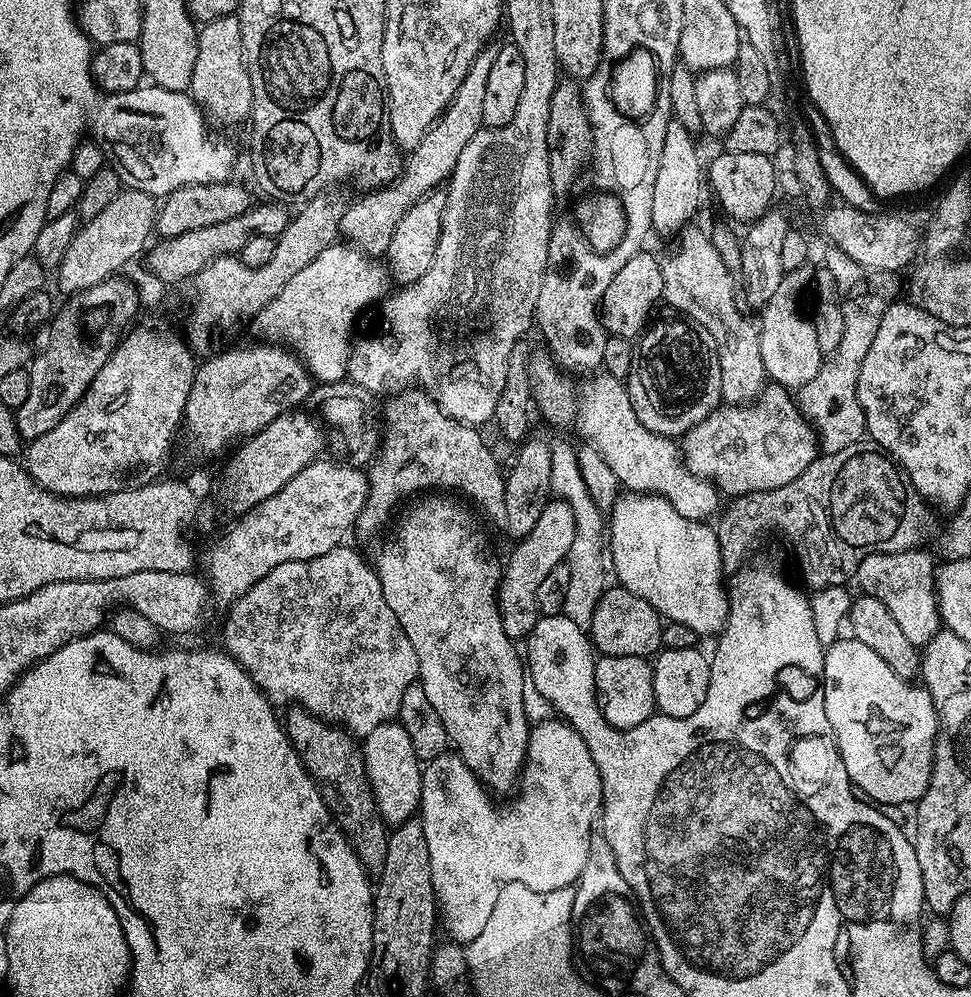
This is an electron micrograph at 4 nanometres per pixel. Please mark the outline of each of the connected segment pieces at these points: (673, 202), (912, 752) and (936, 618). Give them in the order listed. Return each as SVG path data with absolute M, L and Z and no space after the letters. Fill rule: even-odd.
M669 122L666 126L666 138L662 142L662 159L658 162L658 175L654 177L654 199L650 201L652 215L652 232L661 232L664 236L675 237L681 228L689 227L693 223L692 215L700 208L700 184L702 188L702 160L696 153L693 133L686 130L686 126Z
M851 638L827 645L823 677L824 709L836 735L836 745L842 754L846 774L852 779L853 785L869 801L880 806L915 805L928 790L932 761L936 758L936 732L941 727L928 689L898 678L898 674L894 674L894 670L890 670L890 666L886 666L878 654L874 654L874 650Z
M919 547L905 552L875 552L860 563L856 571L855 583L860 583L859 591L866 596L878 598L891 616L898 622L898 627L918 646L932 641L941 631L940 605L936 603L937 561L932 561L928 552L920 552Z

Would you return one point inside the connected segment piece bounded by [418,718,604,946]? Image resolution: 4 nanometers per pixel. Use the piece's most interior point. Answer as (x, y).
(541, 840)

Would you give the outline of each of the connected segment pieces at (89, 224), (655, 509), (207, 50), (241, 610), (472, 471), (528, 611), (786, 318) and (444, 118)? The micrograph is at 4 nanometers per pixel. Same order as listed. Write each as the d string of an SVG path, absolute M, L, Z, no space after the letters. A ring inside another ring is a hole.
M126 188L120 192L118 197L114 198L114 201L110 202L109 206L106 206L105 210L89 217L81 225L79 231L76 232L73 242L70 244L69 249L66 250L66 255L64 255L62 262L56 269L58 284L64 294L80 292L82 289L97 285L100 281L111 279L119 273L117 271L120 267L134 259L140 251L143 253L149 243L148 236L151 237L155 231L157 211L158 204L155 197L149 196L144 191Z
M630 491L617 495L610 509L610 568L620 579L617 580L619 587L645 599L665 621L690 626L690 630L694 630L700 638L715 637L724 631L730 611L730 596L724 593L726 572L715 527L711 523L678 514L666 498Z
M239 15L209 20L199 29L199 34L198 58L194 61L190 89L192 99L200 105L205 117L213 125L240 124L243 120L245 123L252 115L252 83L248 61L244 58Z
M339 546L309 561L283 562L271 569L229 607L223 647L247 670L273 705L293 704L305 708L330 724L339 724L353 736L363 738L374 726L397 719L402 694L406 694L406 686L417 683L420 667L410 638L406 638L402 626L398 626L398 618L394 618L394 610L390 610L386 598L382 598L375 567L369 561L367 564L354 549L346 547ZM332 619L348 631L348 656L356 663L353 676L350 661L340 660L336 664L336 632L332 629Z
M420 390L397 392L385 400L388 401L382 404L382 439L374 459L366 468L368 493L354 525L355 534L372 536L384 527L387 529L396 503L425 490L465 492L486 515L504 517L505 473L502 468L500 472L495 454L473 425L451 420Z
M559 498L549 499L538 522L534 522L534 530L530 530L526 538L515 541L516 549L509 554L508 561L503 561L496 601L502 618L502 630L506 630L513 642L523 641L534 630L541 617L536 601L538 586L542 583L542 578L546 578L546 574L554 570L556 564L567 561L575 533L576 523L571 506Z
M808 266L793 272L785 272L782 282L778 282L778 290L774 290L770 302L766 302L759 313L761 316L760 320L758 319L758 331L760 333L760 353L762 354L764 375L769 381L780 384L789 390L798 389L806 382L810 382L810 378L814 378L818 374L822 363L822 354L818 350L818 334L814 334L814 326L805 305L804 308L800 305L800 299L803 296L805 299L813 279L813 269Z
M498 47L483 48L470 62L470 70L466 70L466 78L462 78L462 86L454 94L454 98L446 106L446 110L428 128L428 133L407 153L403 161L398 179L382 188L365 191L355 201L349 203L340 223L340 236L347 243L357 247L365 254L380 258L390 246L390 238L394 238L394 229L402 219L402 214L414 206L426 194L437 191L445 182L451 180L454 166L458 166L458 157L466 142L474 138L484 127L482 122L482 97L486 94L486 77L494 66L494 58L498 58Z

